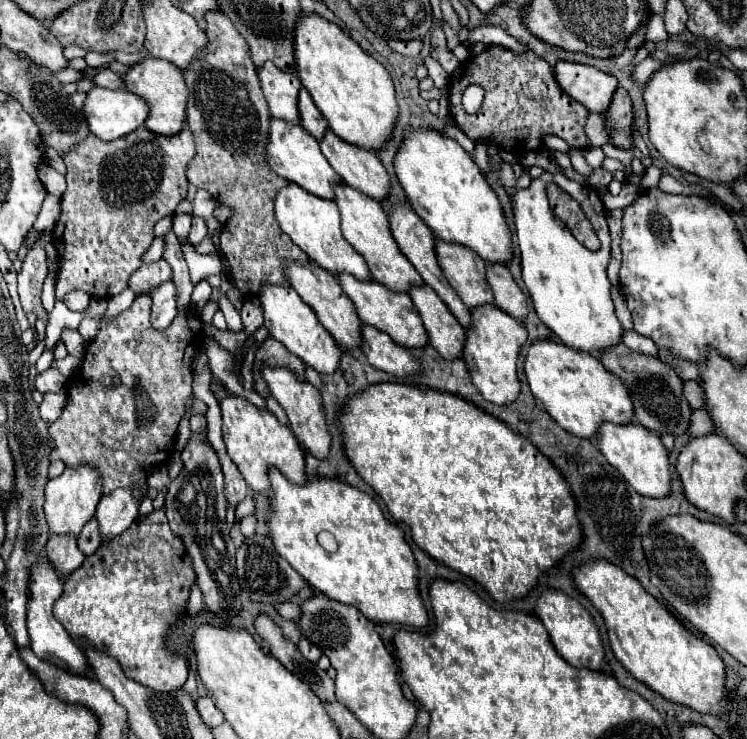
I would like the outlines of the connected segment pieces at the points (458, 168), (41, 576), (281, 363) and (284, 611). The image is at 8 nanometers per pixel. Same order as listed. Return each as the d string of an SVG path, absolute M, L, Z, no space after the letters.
M415 130L407 134L395 156L395 172L413 210L437 238L467 246L485 262L507 264L513 258L511 228L499 198L473 162L471 154L455 140L437 130Z
M39 558L35 562L35 566L31 568L31 580L29 580L29 602L27 602L27 630L31 636L31 650L41 658L47 660L49 656L57 656L61 660L67 662L67 666L71 668L73 674L83 676L85 670L89 670L87 658L81 650L81 646L77 646L73 642L73 638L67 634L67 630L63 628L63 624L53 616L53 604L55 600L63 594L63 580L59 578L59 574L49 566L47 558Z
M267 338L255 352L255 362L253 362L253 384L255 384L255 392L263 398L269 398L269 388L265 386L265 380L261 378L261 370L263 366L269 368L287 368L291 370L301 382L305 380L305 364L301 358L297 358L295 354L291 354L289 350L285 350L281 346L281 342L277 342L275 338Z
M285 602L285 604L279 604L279 614L283 618L289 618L289 620L297 620L301 616L301 606L299 602Z

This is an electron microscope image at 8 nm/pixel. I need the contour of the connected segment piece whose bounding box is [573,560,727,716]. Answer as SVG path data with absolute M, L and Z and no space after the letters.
M593 560L577 568L573 578L577 588L603 614L613 654L639 682L663 698L701 714L723 714L723 702L727 700L725 664L713 646L691 634L635 578L611 562Z

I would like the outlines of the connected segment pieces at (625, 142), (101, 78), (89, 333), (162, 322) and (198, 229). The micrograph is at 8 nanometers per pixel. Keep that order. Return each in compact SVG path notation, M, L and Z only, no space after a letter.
M617 88L609 110L603 114L607 118L607 130L615 146L633 148L631 144L631 124L633 124L633 106L625 88Z
M101 68L95 76L93 76L95 86L103 86L103 88L123 88L123 78L107 68Z
M83 320L81 326L79 326L79 334L83 336L85 342L91 342L95 336L97 336L97 330L99 330L99 320Z
M173 280L163 282L151 292L153 298L153 326L157 330L165 330L173 318L177 316L177 290L173 286Z
M195 216L193 218L193 228L189 232L189 242L191 244L197 244L199 240L203 240L207 234L207 220L201 218L201 216Z

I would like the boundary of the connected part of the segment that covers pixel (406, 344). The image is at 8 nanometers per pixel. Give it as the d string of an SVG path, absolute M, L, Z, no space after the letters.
M341 274L339 280L341 280L345 294L353 300L363 324L369 324L369 326L379 328L381 332L387 332L393 338L393 342L397 342L403 348L425 348L429 344L429 336L427 336L425 326L423 326L423 320L421 320L413 300L407 294L391 292L375 280L363 282L363 280L357 280L349 274Z

